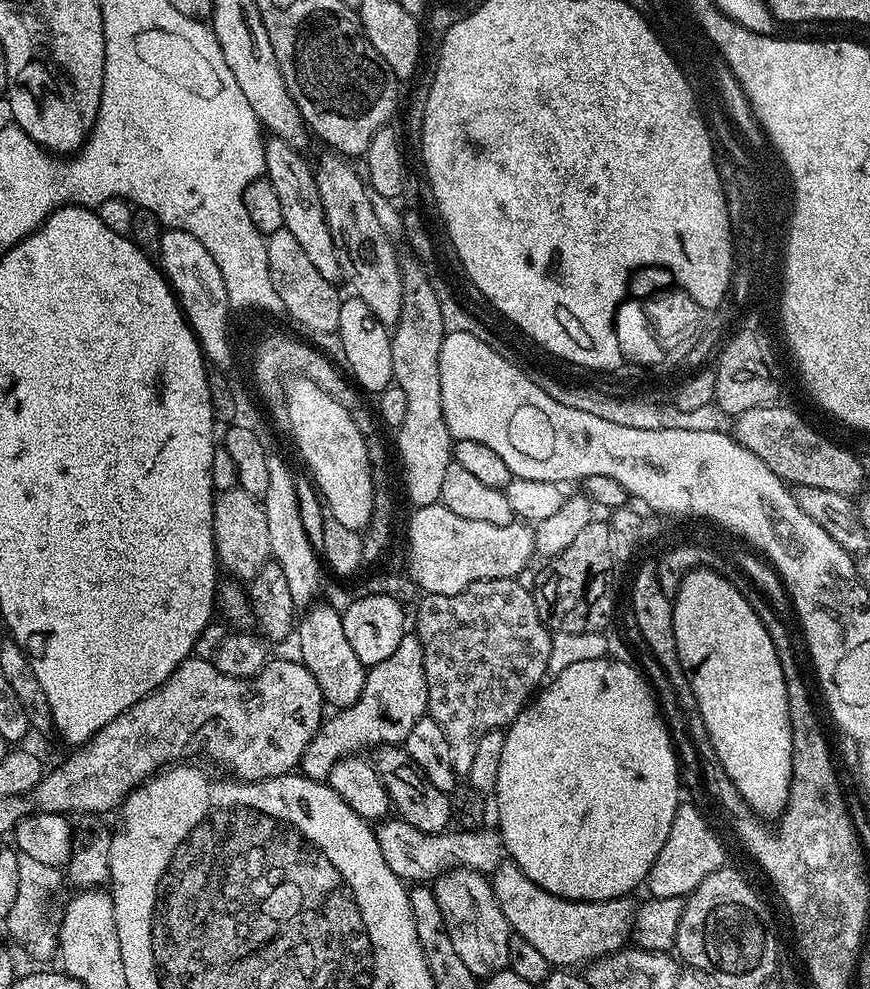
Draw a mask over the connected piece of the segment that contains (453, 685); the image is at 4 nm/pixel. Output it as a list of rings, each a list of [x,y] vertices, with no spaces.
[[[494,578],[474,582],[453,596],[425,595],[424,601],[416,608],[414,635],[422,642],[427,715],[438,722],[442,734],[446,734],[446,743],[450,746],[450,766],[454,766],[454,774],[458,778],[468,776],[480,739],[488,732],[507,729],[548,676],[547,663],[550,662],[553,633],[548,632],[546,620],[544,625],[534,596],[531,591],[523,589],[516,578]]]

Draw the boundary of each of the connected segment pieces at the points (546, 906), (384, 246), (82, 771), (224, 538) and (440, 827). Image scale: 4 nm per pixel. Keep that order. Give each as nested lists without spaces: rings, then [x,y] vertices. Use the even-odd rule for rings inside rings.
[[[510,858],[501,860],[490,873],[492,893],[506,918],[509,929],[515,935],[526,938],[557,968],[575,969],[586,966],[592,960],[618,952],[629,943],[632,936],[634,904],[631,899],[615,900],[567,900],[542,890]]]
[[[326,152],[319,164],[315,167],[316,185],[318,186],[319,197],[322,198],[322,206],[326,214],[327,225],[330,226],[331,237],[334,238],[335,250],[339,258],[341,275],[349,280],[351,291],[366,302],[374,316],[387,329],[393,329],[400,317],[402,302],[402,278],[401,278],[401,259],[398,258],[397,245],[386,236],[374,211],[367,194],[367,185],[363,177],[358,176],[357,172],[349,165],[342,156]]]
[[[272,658],[257,676],[248,680],[230,678],[230,674],[222,674],[211,659],[196,659],[184,660],[178,670],[174,670],[174,674],[170,674],[170,678],[166,678],[166,682],[149,696],[136,700],[134,706],[118,714],[114,722],[106,722],[94,738],[79,745],[73,751],[76,753],[66,757],[53,772],[45,771],[30,792],[30,798],[36,803],[35,811],[68,814],[119,809],[124,799],[145,780],[177,762],[191,761],[191,756],[205,756],[221,764],[228,771],[225,773],[240,782],[273,780],[276,776],[295,773],[306,746],[310,746],[326,716],[324,695],[318,690],[318,682],[314,682],[314,674],[310,674],[299,659]]]
[[[236,487],[234,490],[219,493],[214,502],[214,514],[210,517],[210,522],[214,526],[219,567],[226,568],[232,575],[229,577],[240,582],[253,580],[262,570],[262,566],[272,560],[263,503],[257,497],[246,494],[246,490]]]
[[[381,744],[374,752],[376,773],[388,795],[388,803],[399,819],[410,822],[418,830],[429,834],[440,834],[453,823],[449,793],[438,790],[422,774],[422,770],[410,758],[410,754],[399,744]]]

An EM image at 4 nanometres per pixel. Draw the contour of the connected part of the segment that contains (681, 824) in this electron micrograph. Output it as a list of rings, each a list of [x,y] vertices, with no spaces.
[[[681,802],[674,814],[674,822],[666,837],[666,844],[658,850],[658,858],[654,858],[654,866],[650,866],[646,881],[647,895],[652,898],[687,897],[710,874],[725,867],[724,848],[716,837],[714,829],[708,825],[708,820],[688,802]]]

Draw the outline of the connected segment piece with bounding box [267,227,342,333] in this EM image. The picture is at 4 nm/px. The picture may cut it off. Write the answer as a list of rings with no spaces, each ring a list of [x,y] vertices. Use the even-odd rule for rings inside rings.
[[[280,228],[278,231],[267,237],[268,241],[268,265],[270,266],[270,278],[274,282],[274,290],[278,294],[278,298],[282,298],[284,303],[284,312],[292,315],[302,327],[308,328],[309,333],[316,331],[336,332],[338,326],[338,310],[342,299],[341,293],[336,293],[337,285],[331,280],[322,278],[322,274],[318,274],[318,269],[310,262],[310,258],[306,258],[306,253],[302,251],[302,246],[298,246],[298,242],[294,238],[294,234],[290,234],[288,228]]]

